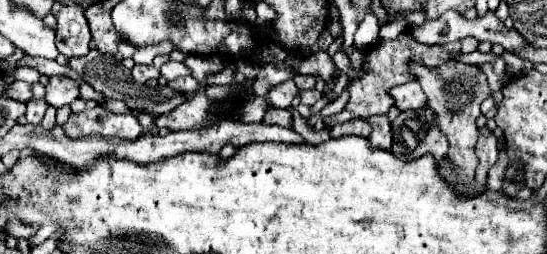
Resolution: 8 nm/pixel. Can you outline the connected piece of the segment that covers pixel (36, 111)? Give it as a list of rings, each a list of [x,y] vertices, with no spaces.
[[[30,100],[28,104],[28,110],[26,110],[26,120],[30,124],[40,124],[40,120],[44,118],[44,112],[48,108],[48,104],[44,100]]]

